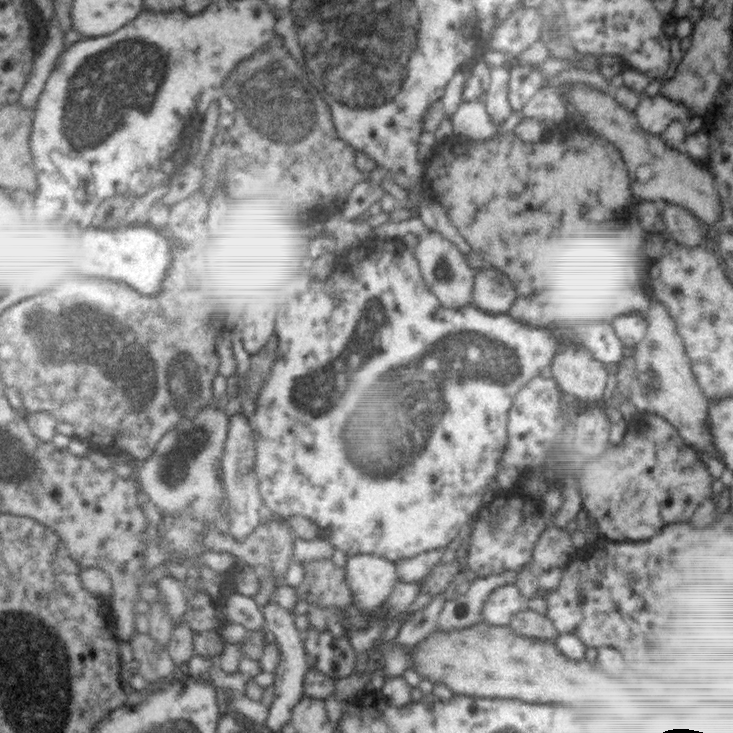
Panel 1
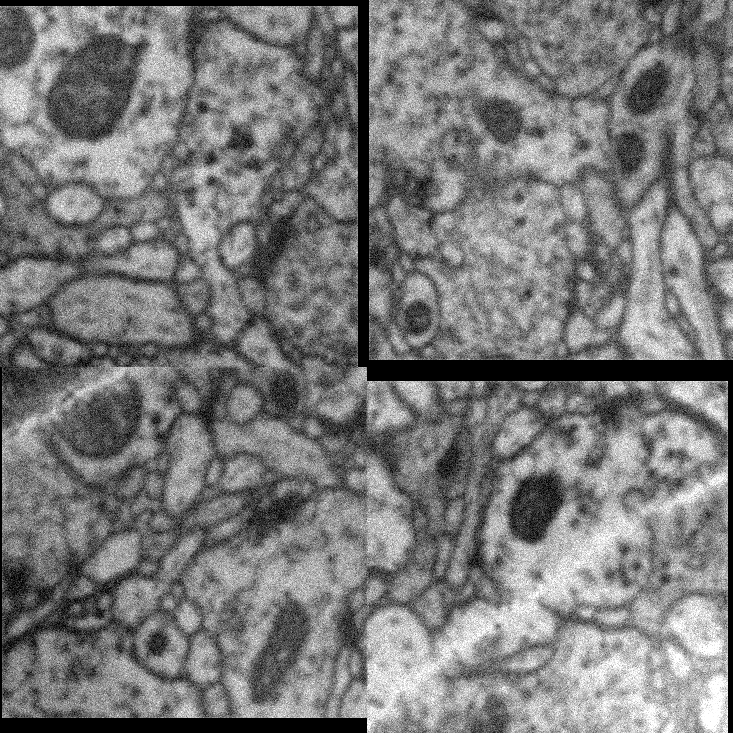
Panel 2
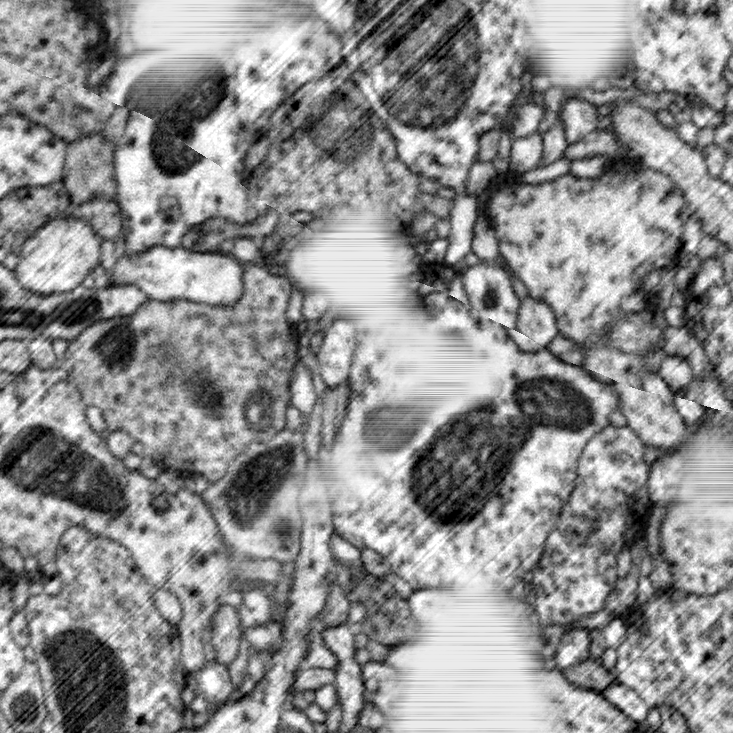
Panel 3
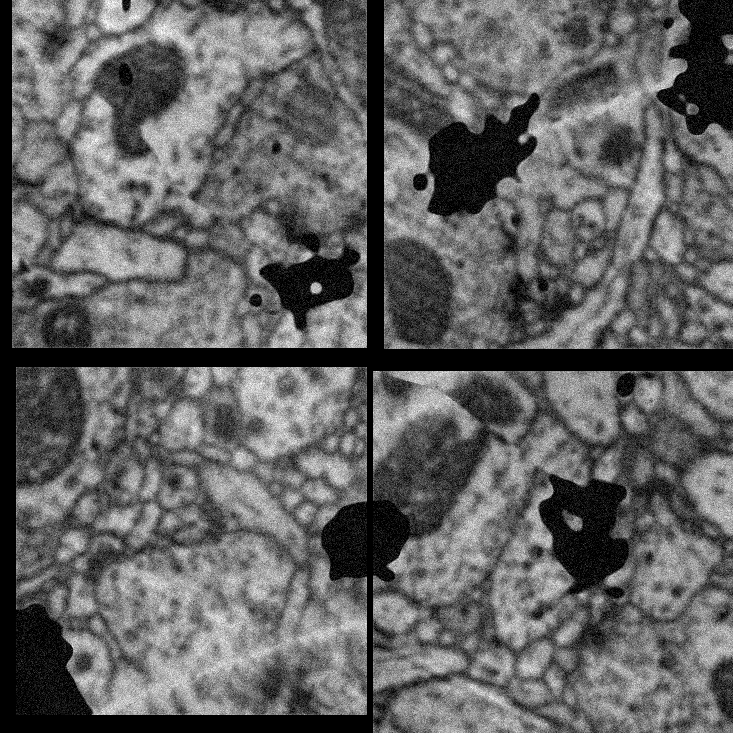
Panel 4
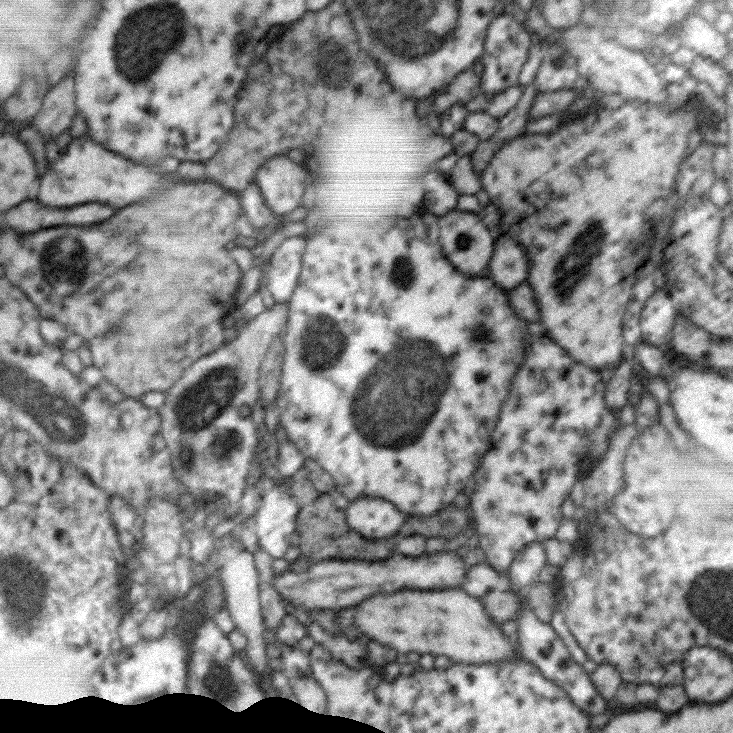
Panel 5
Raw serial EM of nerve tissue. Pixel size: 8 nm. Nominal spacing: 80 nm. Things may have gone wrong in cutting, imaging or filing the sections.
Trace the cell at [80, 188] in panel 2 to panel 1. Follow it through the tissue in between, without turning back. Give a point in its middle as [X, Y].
[371, 578]

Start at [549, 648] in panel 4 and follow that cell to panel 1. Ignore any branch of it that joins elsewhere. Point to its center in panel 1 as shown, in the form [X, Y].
[505, 604]

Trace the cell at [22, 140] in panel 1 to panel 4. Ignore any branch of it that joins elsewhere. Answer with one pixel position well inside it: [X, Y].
[44, 150]

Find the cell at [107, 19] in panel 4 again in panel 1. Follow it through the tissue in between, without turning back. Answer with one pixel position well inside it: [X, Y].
[101, 9]

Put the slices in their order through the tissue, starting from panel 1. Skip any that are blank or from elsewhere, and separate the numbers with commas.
1, 3, 4, 5, 2

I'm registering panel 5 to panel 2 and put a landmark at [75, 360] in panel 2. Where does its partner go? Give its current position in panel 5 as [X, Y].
[367, 667]

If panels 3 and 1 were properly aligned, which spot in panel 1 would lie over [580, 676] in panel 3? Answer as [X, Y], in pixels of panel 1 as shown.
[517, 630]

